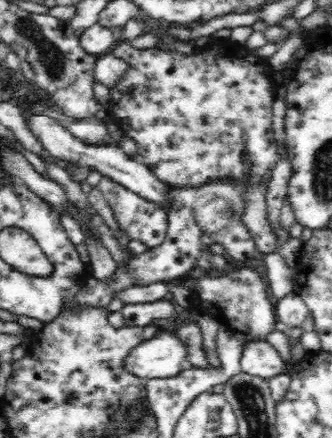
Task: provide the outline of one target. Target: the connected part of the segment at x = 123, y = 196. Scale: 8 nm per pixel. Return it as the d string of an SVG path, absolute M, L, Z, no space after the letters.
M102 177L99 187L112 208L119 227L126 231L128 238L138 239L148 249L164 241L168 220L160 205L107 177Z

